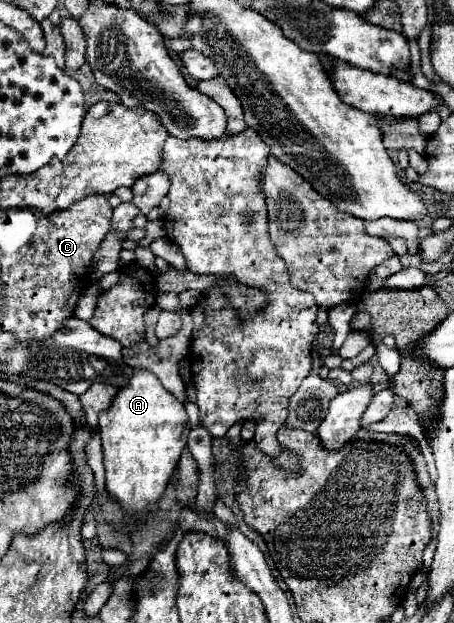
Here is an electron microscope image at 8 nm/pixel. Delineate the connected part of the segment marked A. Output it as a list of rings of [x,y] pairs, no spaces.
[[[133,369],[129,381],[117,391],[109,409],[101,411],[97,433],[101,435],[109,495],[113,495],[123,509],[145,513],[149,503],[159,501],[177,469],[187,445],[189,417],[183,403],[177,401],[153,373],[147,369]]]

